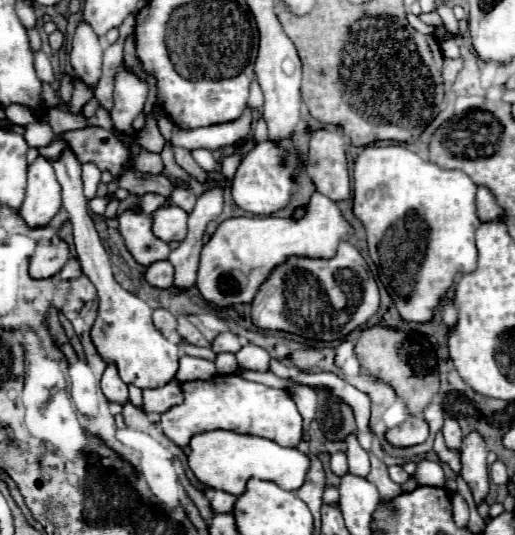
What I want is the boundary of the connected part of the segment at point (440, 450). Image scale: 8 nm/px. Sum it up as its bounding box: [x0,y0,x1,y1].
[434,432,460,474]

